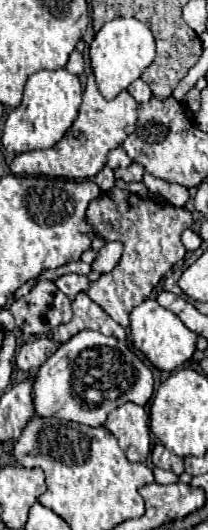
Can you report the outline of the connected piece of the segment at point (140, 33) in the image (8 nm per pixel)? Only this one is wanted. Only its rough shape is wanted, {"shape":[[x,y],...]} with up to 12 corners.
{"shape":[[108,21],[90,43],[100,95],[114,99],[154,61],[152,31]]}

